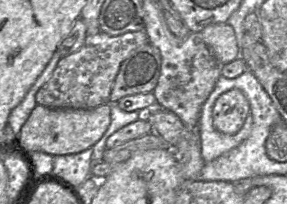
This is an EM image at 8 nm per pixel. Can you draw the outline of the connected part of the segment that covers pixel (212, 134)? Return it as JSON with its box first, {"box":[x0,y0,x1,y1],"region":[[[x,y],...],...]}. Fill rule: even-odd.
{"box":[199,79,253,162],"region":[[[218,79],[214,89],[201,108],[199,127],[201,153],[205,162],[213,161],[239,146],[249,136],[253,125],[253,118],[250,113],[243,127],[234,135],[224,134],[215,129],[213,124],[213,107],[215,103],[213,102],[218,94],[216,90],[219,87],[219,82]]]}

